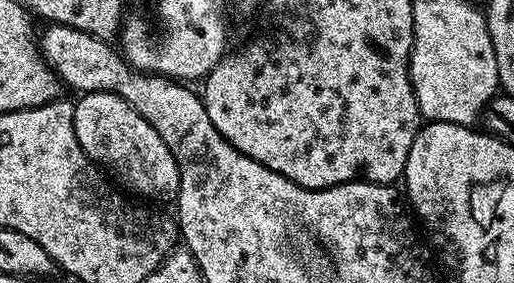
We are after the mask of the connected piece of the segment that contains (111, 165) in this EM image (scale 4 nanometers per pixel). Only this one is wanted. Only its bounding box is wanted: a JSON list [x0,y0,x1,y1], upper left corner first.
[74,92,180,202]

